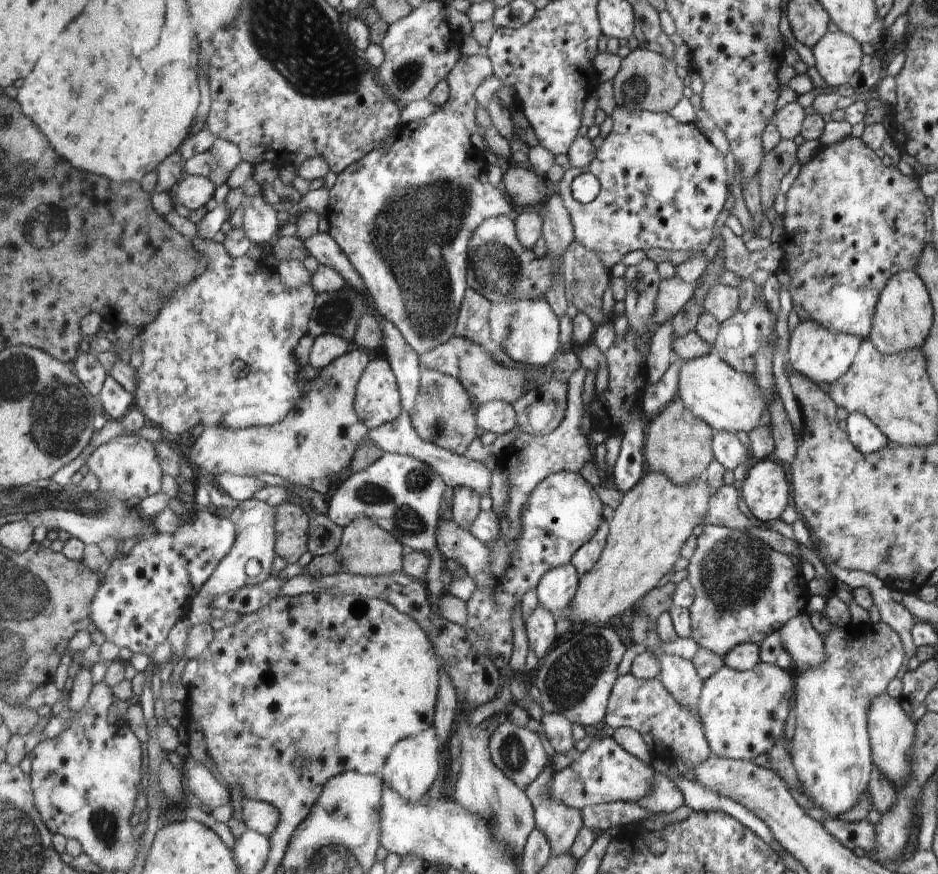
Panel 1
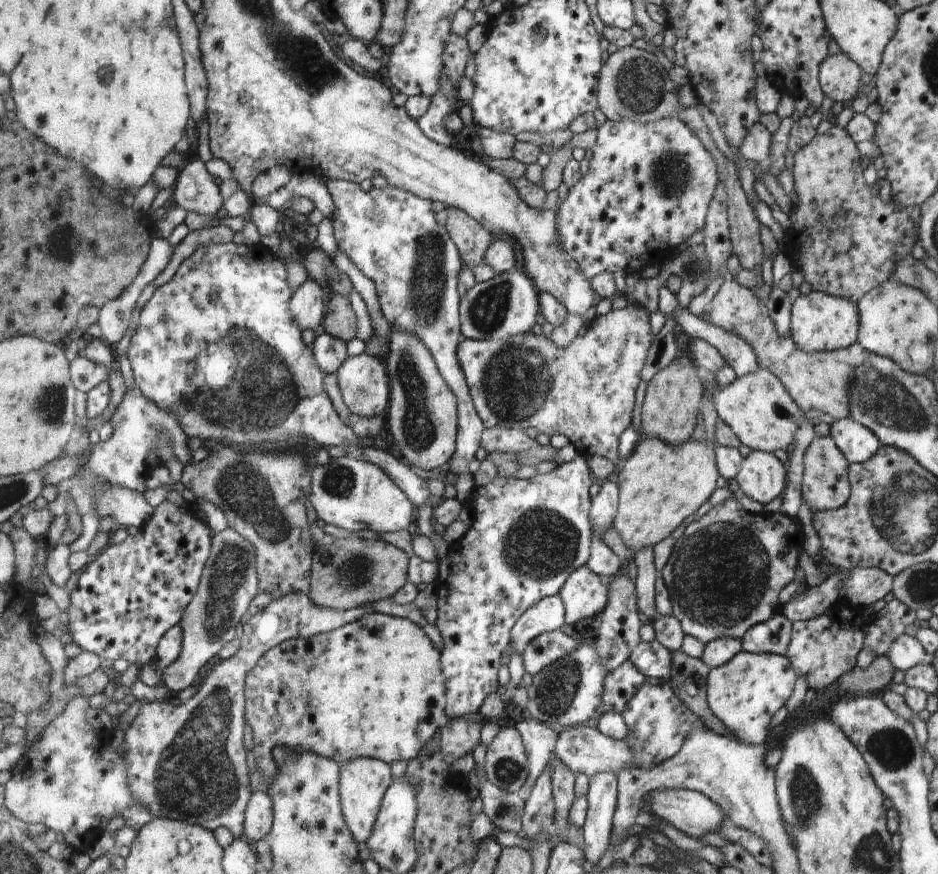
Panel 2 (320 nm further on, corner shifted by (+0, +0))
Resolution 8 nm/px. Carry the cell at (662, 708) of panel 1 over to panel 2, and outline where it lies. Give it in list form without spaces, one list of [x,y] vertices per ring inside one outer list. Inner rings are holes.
[[[625,660],[616,670],[609,672],[605,676],[603,690],[603,714],[606,711],[621,714],[646,680],[646,676],[629,660]]]

